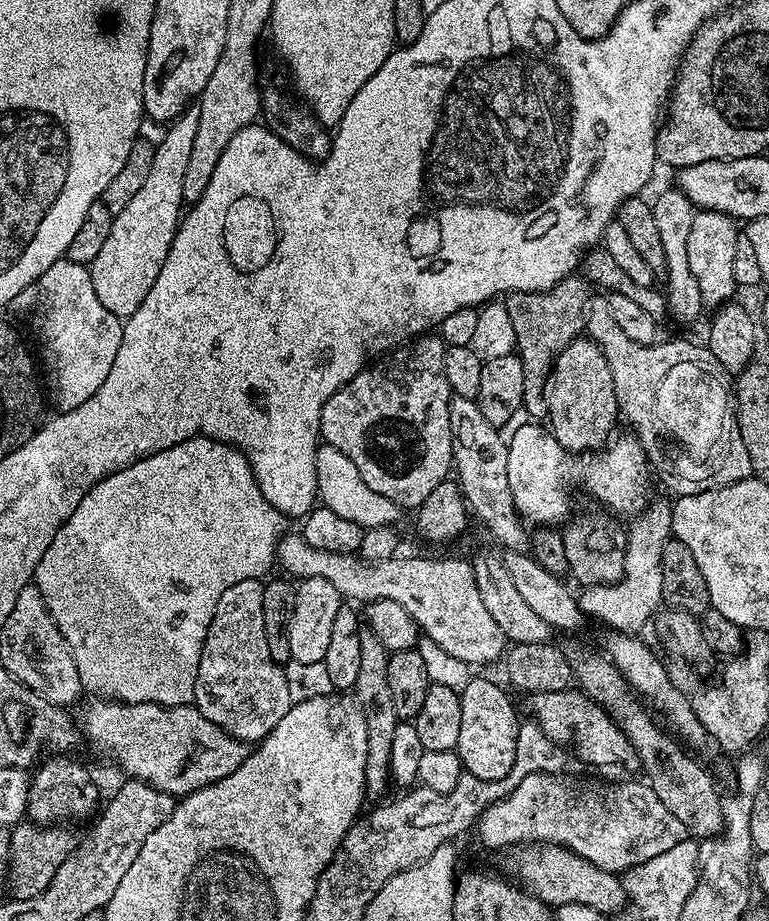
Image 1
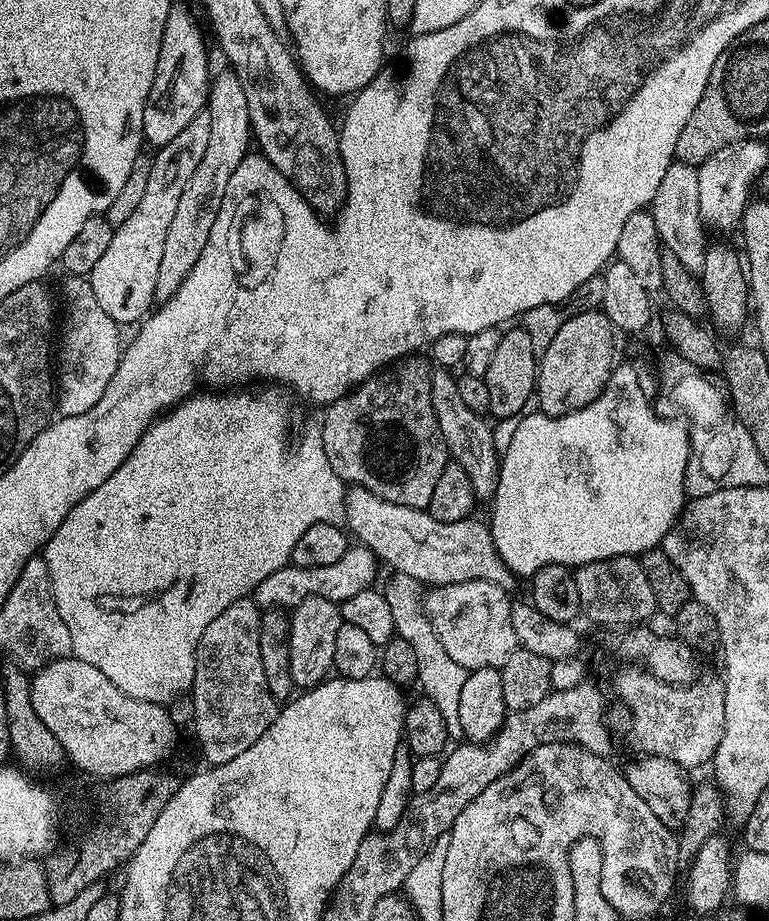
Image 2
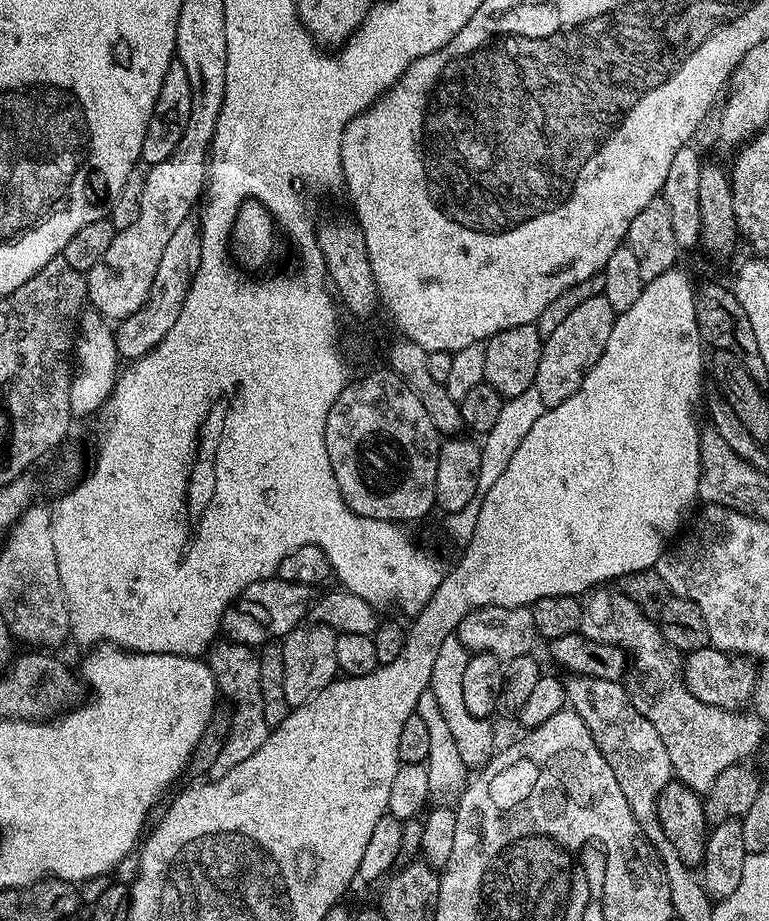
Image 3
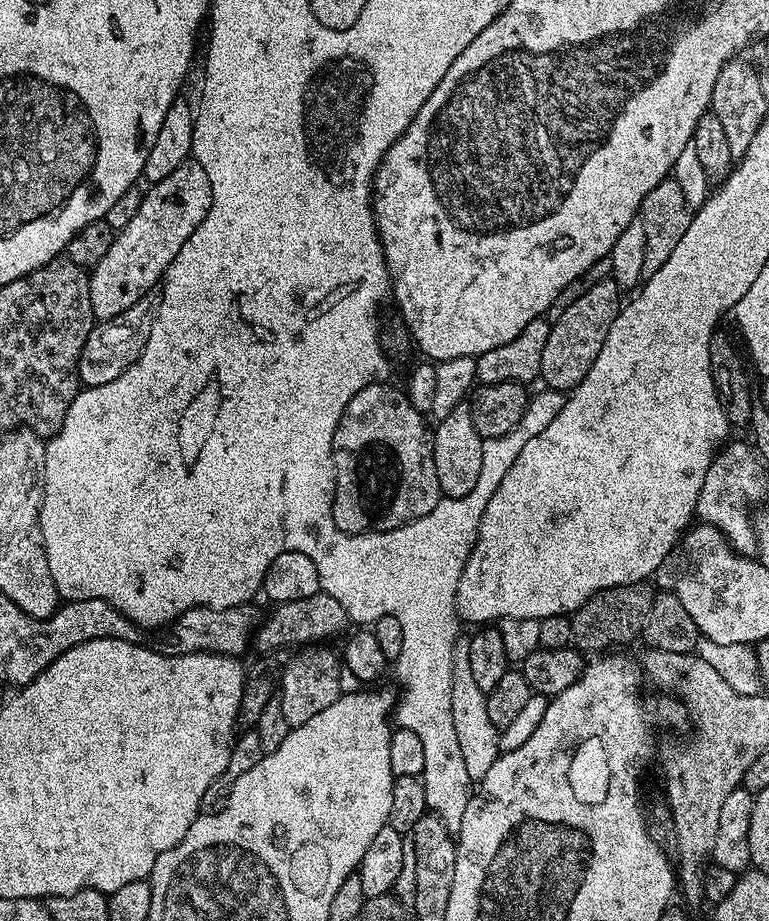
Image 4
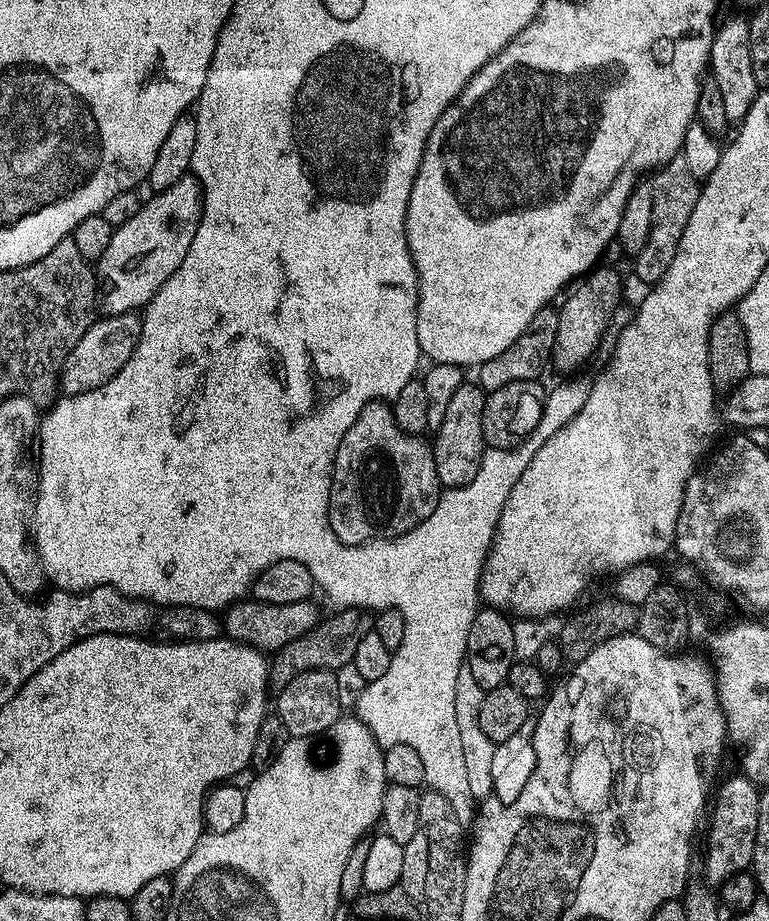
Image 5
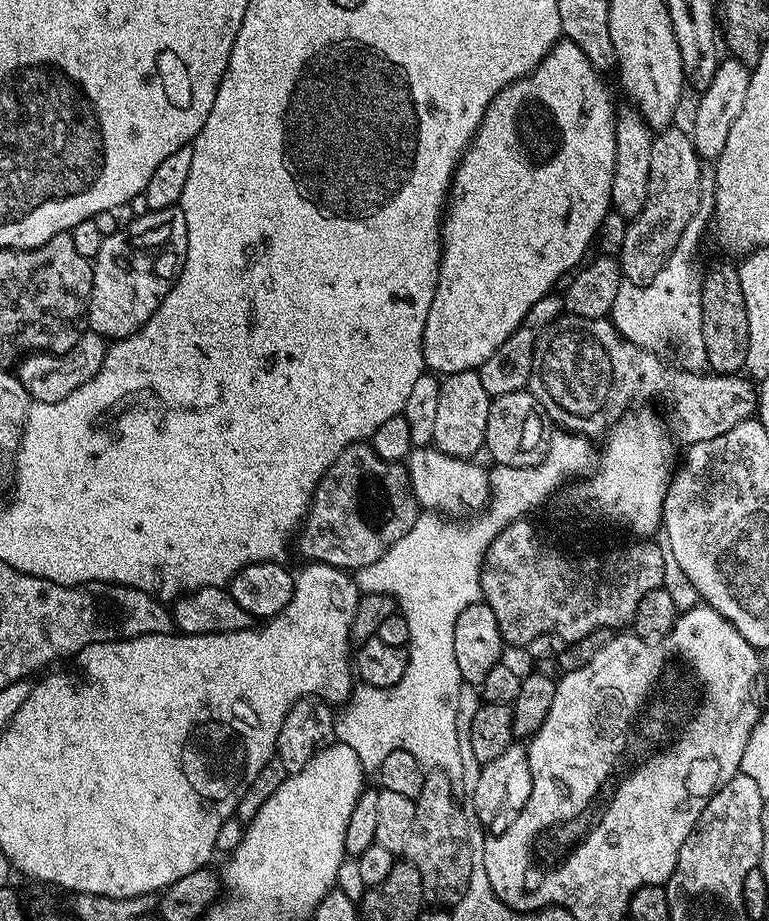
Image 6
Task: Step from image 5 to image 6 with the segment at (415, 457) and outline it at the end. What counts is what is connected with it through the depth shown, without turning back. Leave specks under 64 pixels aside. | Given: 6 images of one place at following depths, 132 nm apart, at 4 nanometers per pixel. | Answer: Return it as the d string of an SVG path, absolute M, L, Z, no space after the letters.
M371 443L346 444L341 452L337 452L336 461L328 467L326 474L314 485L312 503L306 509L302 527L294 540L294 548L296 544L297 550L305 556L305 561L359 570L370 566L370 562L378 562L382 554L394 546L394 542L404 538L418 522L416 512L418 505L412 497L412 484L408 481L408 469L403 463L395 464L386 462L386 458L378 458Z

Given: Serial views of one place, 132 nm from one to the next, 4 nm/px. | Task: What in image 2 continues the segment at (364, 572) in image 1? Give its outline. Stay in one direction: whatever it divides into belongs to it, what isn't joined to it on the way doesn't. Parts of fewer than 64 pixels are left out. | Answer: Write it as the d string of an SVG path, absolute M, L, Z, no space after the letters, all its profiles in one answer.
M458 582L441 588L432 586L424 593L424 610L433 624L434 634L459 666L473 668L504 667L506 658L518 647L512 621L514 600L494 582Z

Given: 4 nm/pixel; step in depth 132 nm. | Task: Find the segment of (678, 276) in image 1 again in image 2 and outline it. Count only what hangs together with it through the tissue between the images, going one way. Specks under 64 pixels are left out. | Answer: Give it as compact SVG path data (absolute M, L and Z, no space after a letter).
M673 162L670 170L658 185L658 194L654 194L650 205L654 224L658 226L661 245L670 254L676 255L678 262L686 266L686 270L699 274L706 263L706 250L710 247L709 233L698 210L698 174L691 164Z

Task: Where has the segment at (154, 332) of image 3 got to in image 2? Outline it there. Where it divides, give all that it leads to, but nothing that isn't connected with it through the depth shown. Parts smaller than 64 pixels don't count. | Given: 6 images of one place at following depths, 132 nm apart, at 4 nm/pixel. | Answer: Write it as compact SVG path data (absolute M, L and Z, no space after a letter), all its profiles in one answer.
M225 70L217 76L215 73L208 90L206 111L210 114L210 142L206 146L206 154L202 154L202 162L198 162L190 182L186 182L186 190L182 190L182 198L170 221L170 230L166 230L156 283L156 300L160 302L169 300L174 290L186 282L186 274L194 270L210 238L214 218L218 218L218 210L222 210L222 194L226 194L226 186L234 170L238 170L238 162L249 155L248 143L251 145L254 140L250 106L246 106L246 90L242 90L242 82L235 72Z

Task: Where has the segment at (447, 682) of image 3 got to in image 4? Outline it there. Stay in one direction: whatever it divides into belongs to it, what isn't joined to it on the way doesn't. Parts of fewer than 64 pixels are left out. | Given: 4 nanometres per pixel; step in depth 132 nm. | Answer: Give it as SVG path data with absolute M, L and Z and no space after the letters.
M466 636L457 637L456 640L451 668L451 714L454 717L458 746L465 759L466 772L474 782L479 782L501 753L500 730L490 722L486 709L487 693L479 689L471 673L469 642L470 638Z

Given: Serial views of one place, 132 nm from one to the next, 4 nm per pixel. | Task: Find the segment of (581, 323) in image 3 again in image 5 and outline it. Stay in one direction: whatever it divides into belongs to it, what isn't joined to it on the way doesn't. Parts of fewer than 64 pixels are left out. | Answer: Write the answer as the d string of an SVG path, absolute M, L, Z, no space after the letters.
M612 266L593 267L571 289L573 292L569 291L563 297L564 305L559 305L558 338L554 342L551 363L557 364L564 372L570 372L566 374L580 370L575 368L582 367L595 354L596 347L599 346L600 339L603 338L604 331L607 330L608 323L616 312L616 307L622 304L622 276L616 272L617 269Z

